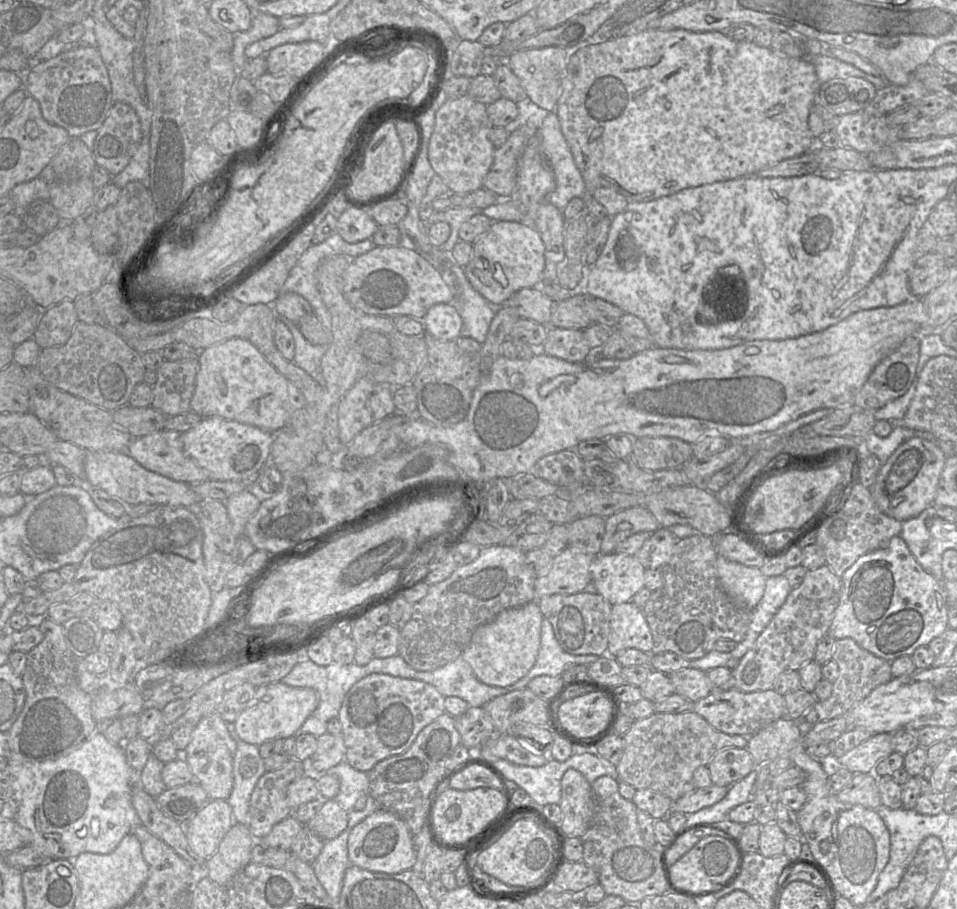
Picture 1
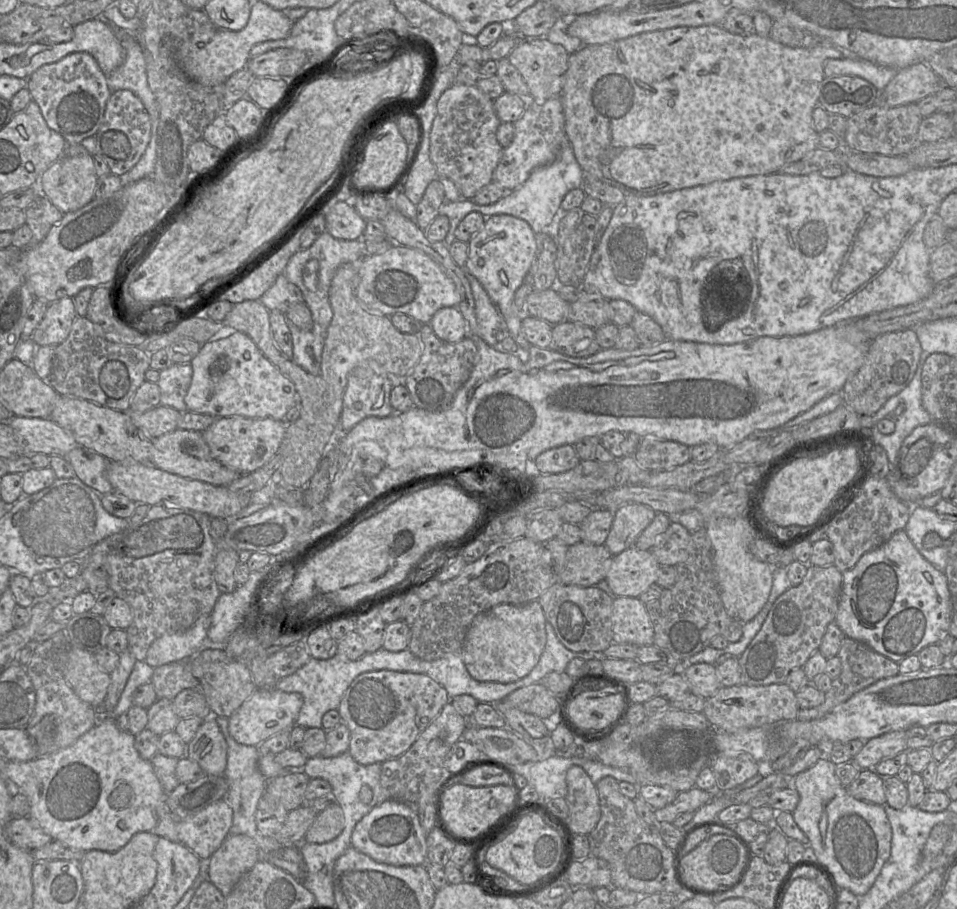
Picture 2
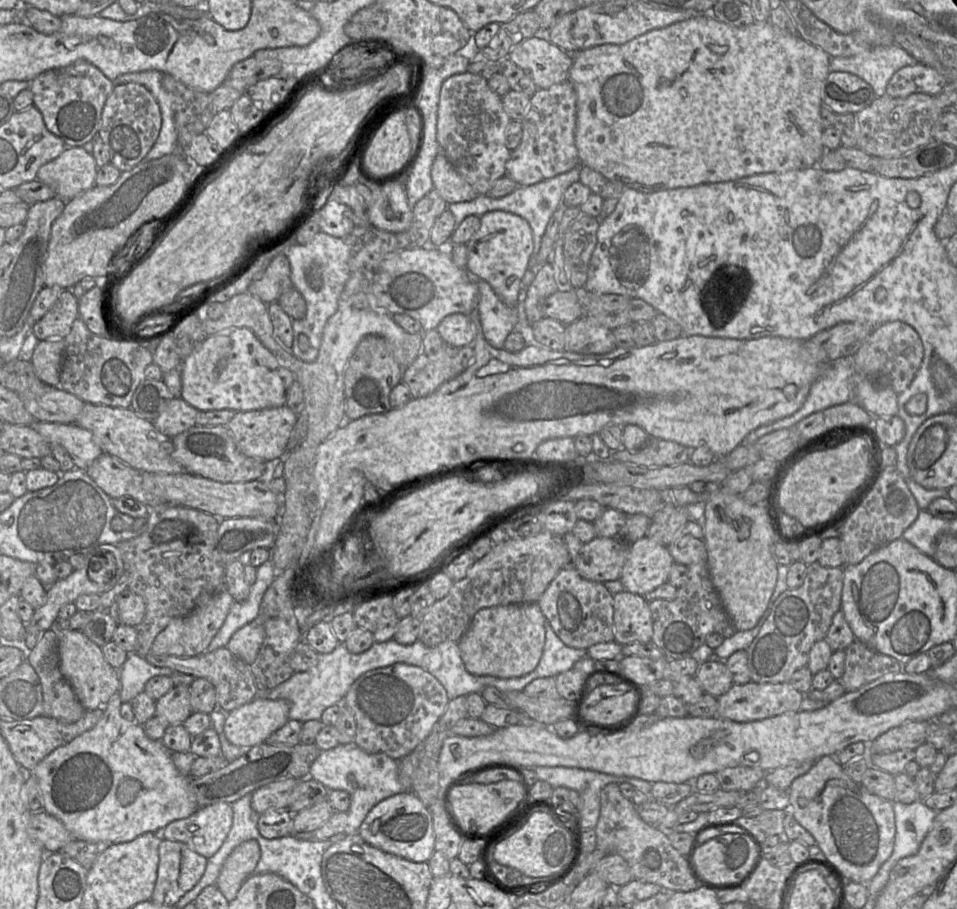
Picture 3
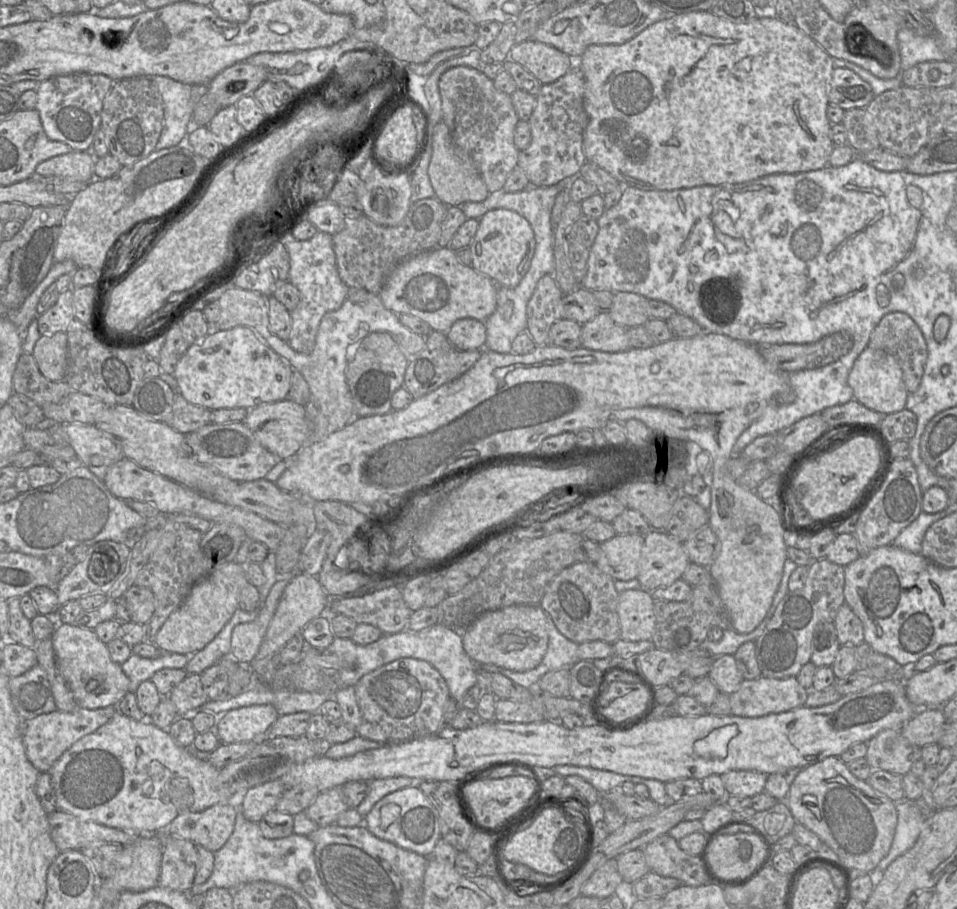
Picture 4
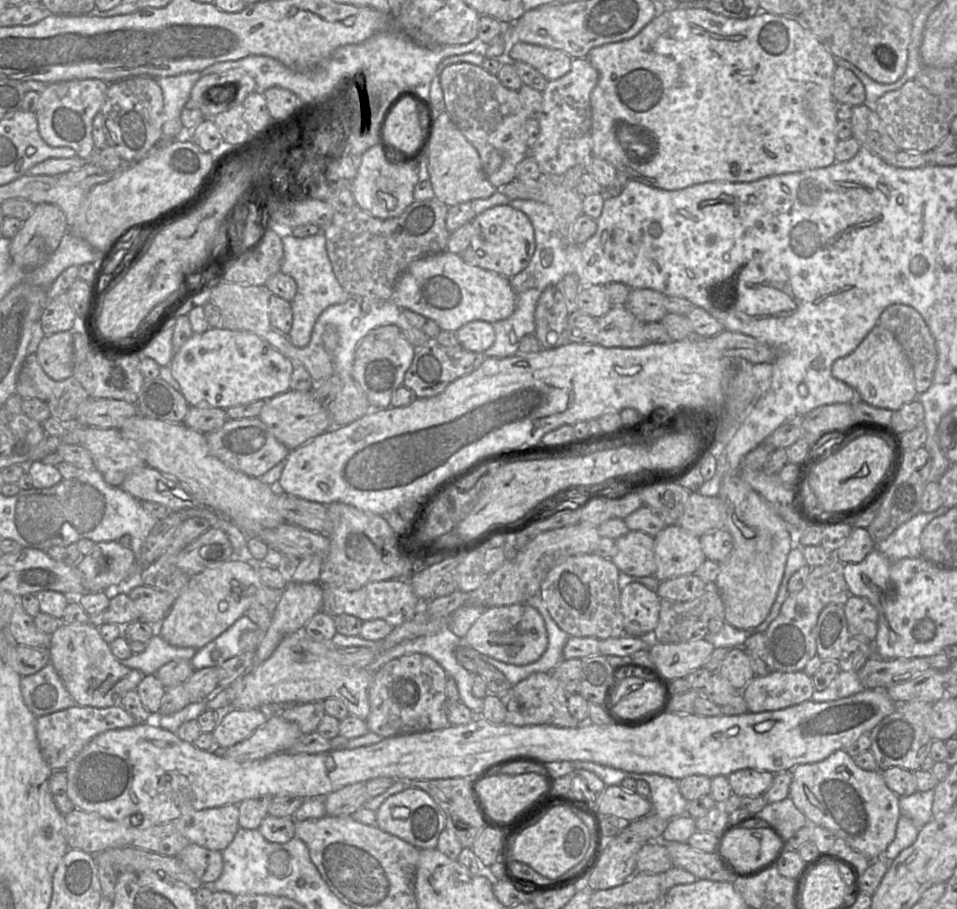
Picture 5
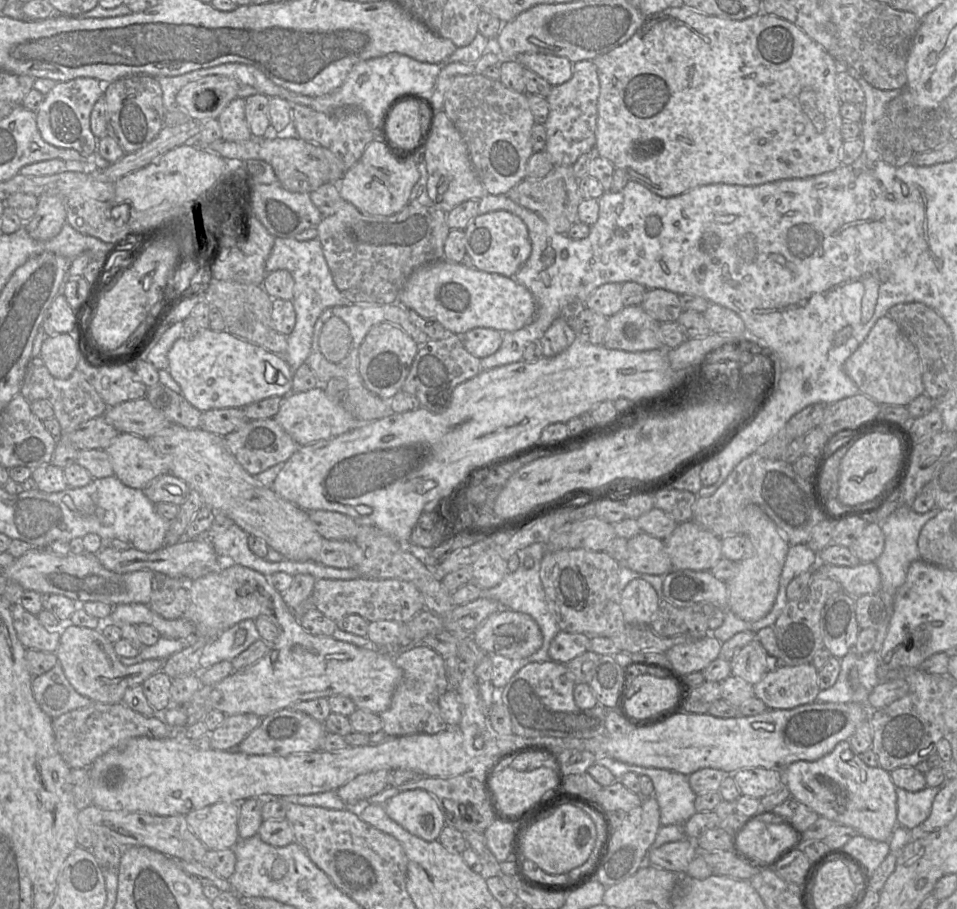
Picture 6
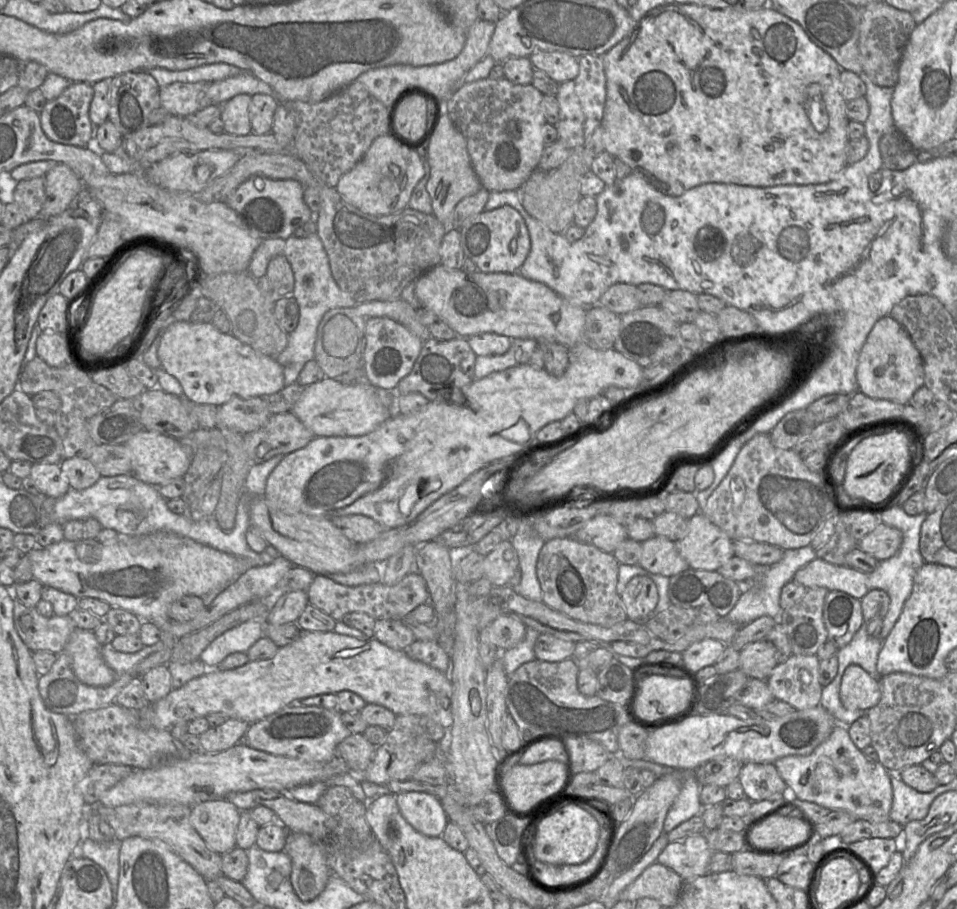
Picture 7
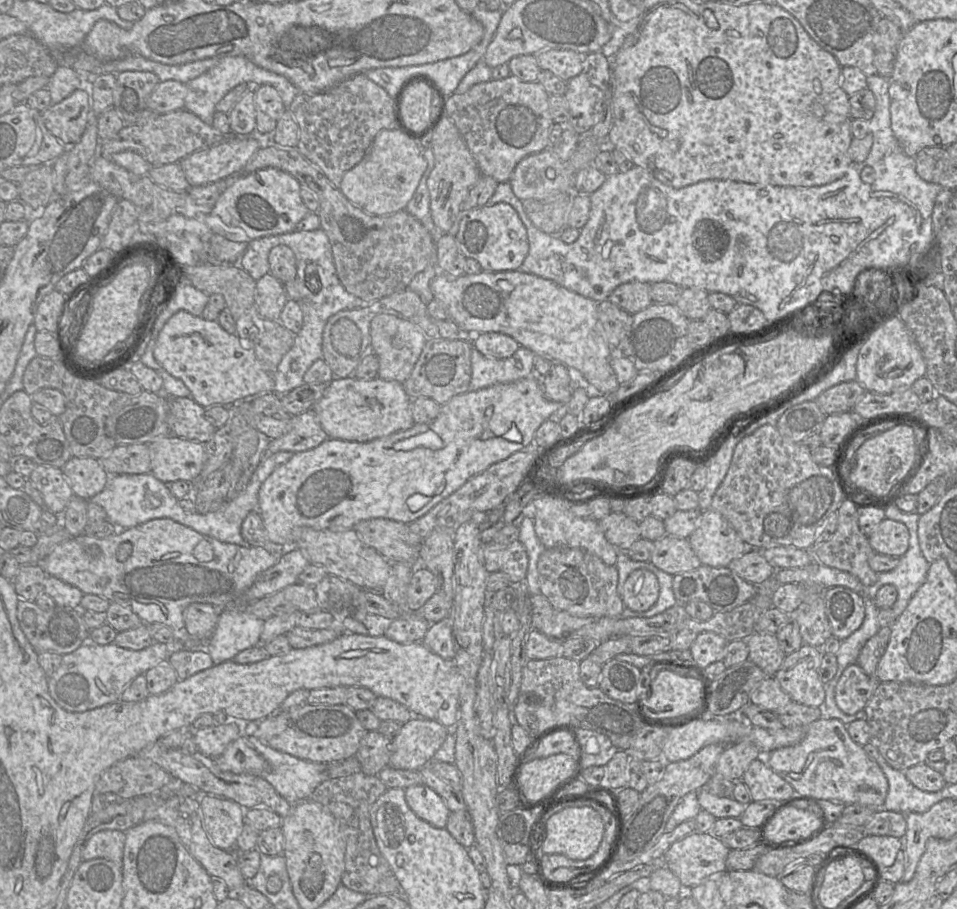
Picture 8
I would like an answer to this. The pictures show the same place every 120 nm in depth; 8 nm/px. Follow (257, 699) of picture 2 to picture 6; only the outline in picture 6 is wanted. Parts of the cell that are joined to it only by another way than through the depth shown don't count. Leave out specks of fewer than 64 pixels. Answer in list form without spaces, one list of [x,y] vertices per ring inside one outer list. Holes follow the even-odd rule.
[[[251,713],[226,716],[224,722],[209,733],[211,748],[226,751],[239,746],[243,739],[260,724],[261,720],[262,718]]]

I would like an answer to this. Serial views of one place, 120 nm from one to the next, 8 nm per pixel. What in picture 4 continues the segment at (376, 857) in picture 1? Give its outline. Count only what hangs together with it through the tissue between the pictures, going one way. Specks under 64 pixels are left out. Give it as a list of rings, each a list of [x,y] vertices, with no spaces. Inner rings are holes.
[[[415,783],[384,796],[364,817],[365,827],[376,837],[425,857],[431,857],[441,837],[439,815]]]

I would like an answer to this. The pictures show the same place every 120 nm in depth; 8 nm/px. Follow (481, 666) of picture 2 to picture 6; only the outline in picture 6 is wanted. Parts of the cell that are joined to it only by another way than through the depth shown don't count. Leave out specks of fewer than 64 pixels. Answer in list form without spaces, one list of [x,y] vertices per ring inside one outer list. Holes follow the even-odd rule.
[[[506,608],[490,615],[472,638],[484,654],[512,659],[532,655],[543,643],[540,628],[531,616]]]

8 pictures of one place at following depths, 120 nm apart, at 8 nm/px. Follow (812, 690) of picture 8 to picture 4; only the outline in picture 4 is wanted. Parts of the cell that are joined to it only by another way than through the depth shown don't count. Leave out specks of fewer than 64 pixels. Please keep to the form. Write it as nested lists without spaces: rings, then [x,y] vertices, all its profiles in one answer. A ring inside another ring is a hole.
[[[760,676],[754,680],[743,680],[739,688],[729,695],[731,715],[757,718],[769,714],[786,712],[804,706],[808,692],[794,676],[787,678]]]

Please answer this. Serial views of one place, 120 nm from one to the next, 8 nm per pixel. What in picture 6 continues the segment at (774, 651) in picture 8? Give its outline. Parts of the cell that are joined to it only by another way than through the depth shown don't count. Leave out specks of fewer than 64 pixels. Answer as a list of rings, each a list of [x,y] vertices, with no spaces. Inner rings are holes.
[[[757,639],[753,640],[730,660],[732,675],[752,685],[757,684],[768,672],[767,657],[761,643]]]

